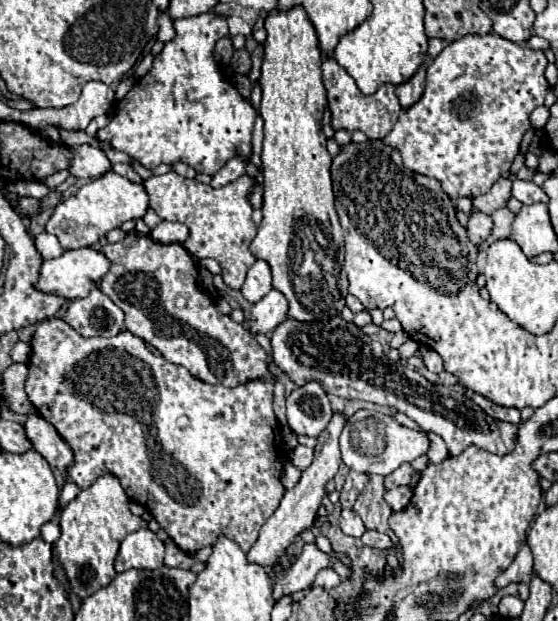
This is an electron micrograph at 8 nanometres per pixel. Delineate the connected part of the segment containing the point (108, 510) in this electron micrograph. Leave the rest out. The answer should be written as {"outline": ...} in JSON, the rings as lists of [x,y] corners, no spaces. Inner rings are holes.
{"outline":[[[102,474],[92,486],[80,490],[80,494],[62,510],[62,534],[56,542],[56,552],[72,590],[80,598],[88,598],[96,590],[110,584],[110,580],[116,576],[114,558],[120,542],[126,534],[142,528],[142,518],[134,516],[128,504],[130,498],[126,496],[120,480],[114,474]]]}

